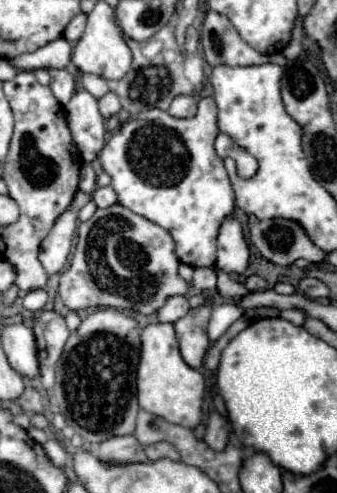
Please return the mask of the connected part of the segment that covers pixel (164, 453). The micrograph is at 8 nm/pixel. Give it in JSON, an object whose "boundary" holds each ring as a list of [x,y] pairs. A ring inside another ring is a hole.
{"boundary":[[[156,443],[146,447],[146,455],[150,461],[158,461],[158,459],[172,459],[172,461],[180,461],[180,453],[168,445],[168,443]]]}

